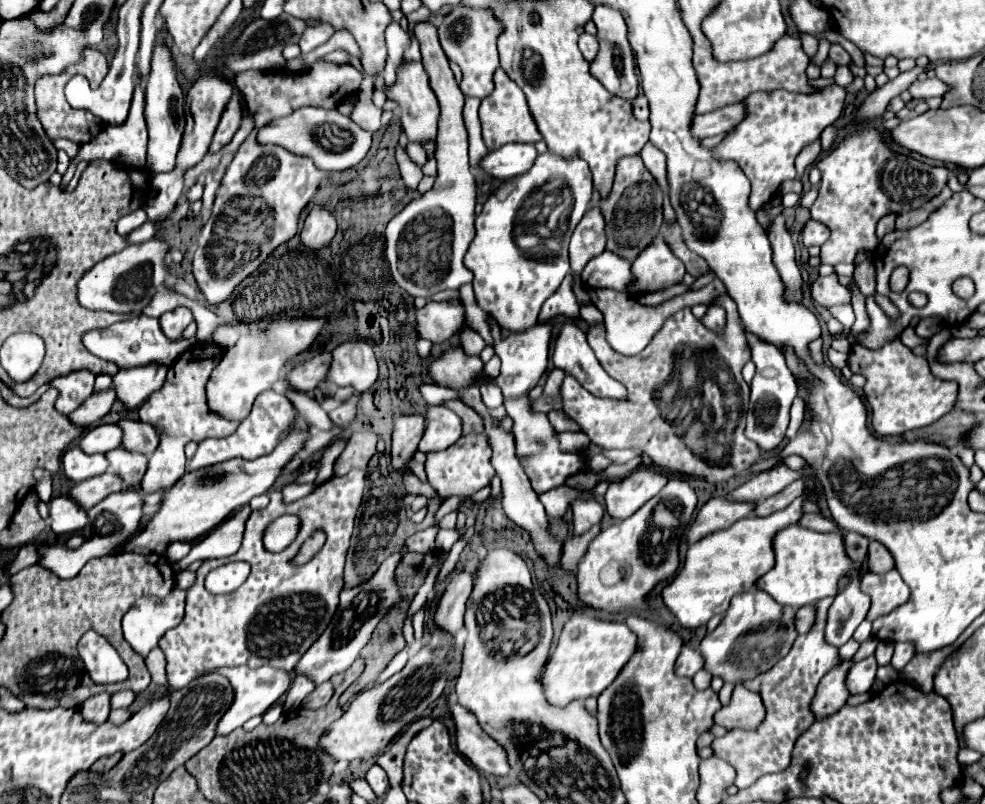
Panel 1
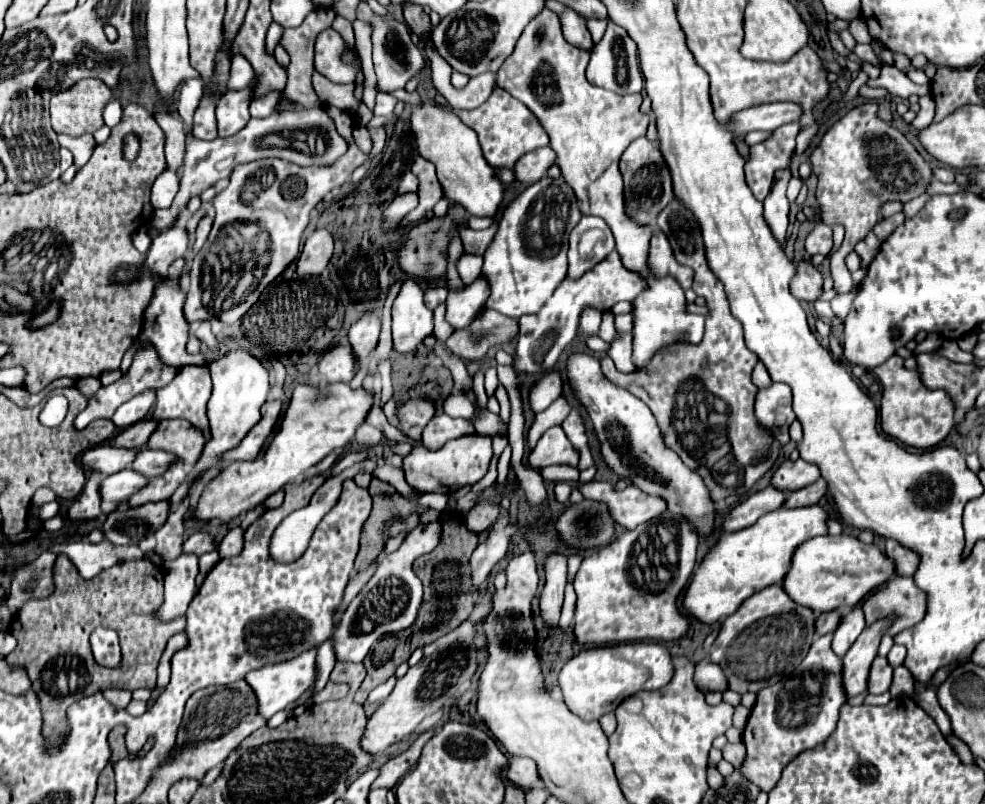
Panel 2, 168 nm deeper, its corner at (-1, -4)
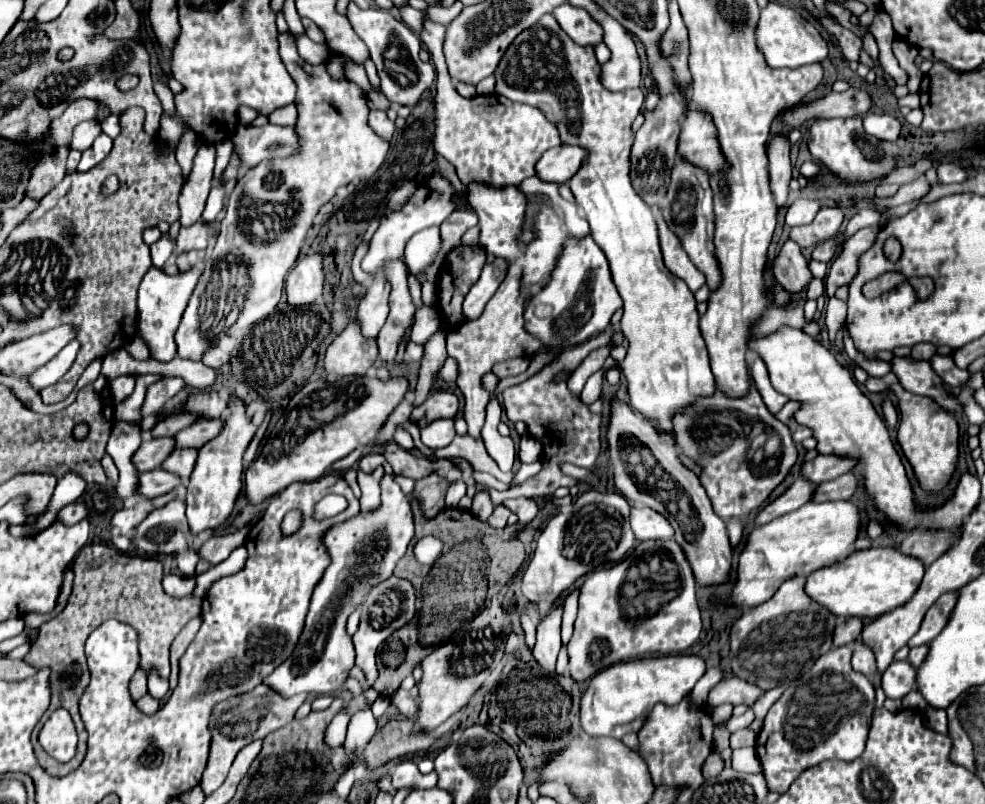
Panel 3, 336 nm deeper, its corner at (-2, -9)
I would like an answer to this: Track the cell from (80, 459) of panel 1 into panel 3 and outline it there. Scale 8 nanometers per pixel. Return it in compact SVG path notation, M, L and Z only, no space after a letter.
M146 438L138 452L134 452L134 466L138 472L148 472L158 468L164 458L174 450L172 438Z

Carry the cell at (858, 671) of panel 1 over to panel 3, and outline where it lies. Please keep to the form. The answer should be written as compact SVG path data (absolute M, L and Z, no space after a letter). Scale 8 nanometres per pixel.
M894 660L884 670L884 674L880 678L880 686L888 698L900 700L904 694L908 694L910 690L916 688L914 676L916 676L916 670L908 662L896 662Z

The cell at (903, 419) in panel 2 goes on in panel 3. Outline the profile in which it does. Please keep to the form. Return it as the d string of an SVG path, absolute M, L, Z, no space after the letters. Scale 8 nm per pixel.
M900 384L890 386L890 390L898 398L898 408L900 408L896 440L902 446L902 452L908 458L908 462L914 466L914 472L916 472L920 484L930 492L938 492L950 480L952 470L956 468L958 422L952 412L946 412L930 398L910 394Z

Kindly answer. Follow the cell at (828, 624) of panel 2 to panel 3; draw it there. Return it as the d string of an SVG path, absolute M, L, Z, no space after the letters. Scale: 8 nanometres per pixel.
M850 618L850 620L838 620L838 628L834 630L834 646L846 646L854 642L862 632L862 620Z

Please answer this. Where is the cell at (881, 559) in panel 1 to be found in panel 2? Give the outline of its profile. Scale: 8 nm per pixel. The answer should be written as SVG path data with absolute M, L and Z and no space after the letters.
M887 539L887 545L885 545L885 553L895 559L897 563L897 575L905 575L905 577L913 577L915 571L917 571L917 565L919 565L919 555L899 543L895 543L893 539Z

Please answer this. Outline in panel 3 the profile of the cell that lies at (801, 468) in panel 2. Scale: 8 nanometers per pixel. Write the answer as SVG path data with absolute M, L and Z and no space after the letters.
M816 456L810 462L802 464L802 478L810 480L812 484L820 484L826 480L834 480L854 468L852 460L838 458L838 456Z

